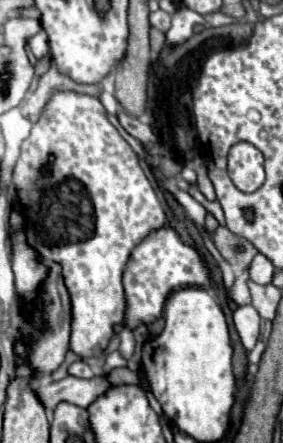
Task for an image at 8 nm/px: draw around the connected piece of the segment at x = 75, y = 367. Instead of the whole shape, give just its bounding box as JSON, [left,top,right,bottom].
[68,360,94,378]

